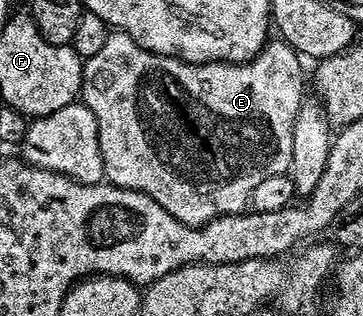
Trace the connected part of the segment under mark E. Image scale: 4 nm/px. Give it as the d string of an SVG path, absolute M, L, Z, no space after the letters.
M119 31L109 32L106 44L103 45L95 55L90 55L84 61L84 70L82 71L82 83L80 84L79 100L89 109L94 111L94 119L98 123L98 147L102 151L102 163L104 164L104 176L111 184L122 187L123 189L133 189L139 193L150 195L150 199L154 199L154 203L161 205L166 211L170 211L170 215L174 215L174 219L178 219L187 225L205 225L207 221L213 221L219 217L232 217L236 213L243 213L249 208L252 200L252 192L254 187L258 187L258 183L262 183L262 179L270 179L270 175L278 175L279 173L288 173L289 165L291 163L291 139L294 131L295 117L299 113L302 102L305 100L304 94L304 69L300 66L302 62L301 54L297 53L291 45L285 43L282 39L272 39L265 44L264 48L256 57L251 57L249 61L211 61L205 65L192 65L189 61L180 61L177 57L163 57L157 53L151 53L148 49L141 47L137 41L130 39L128 33L121 33Z

